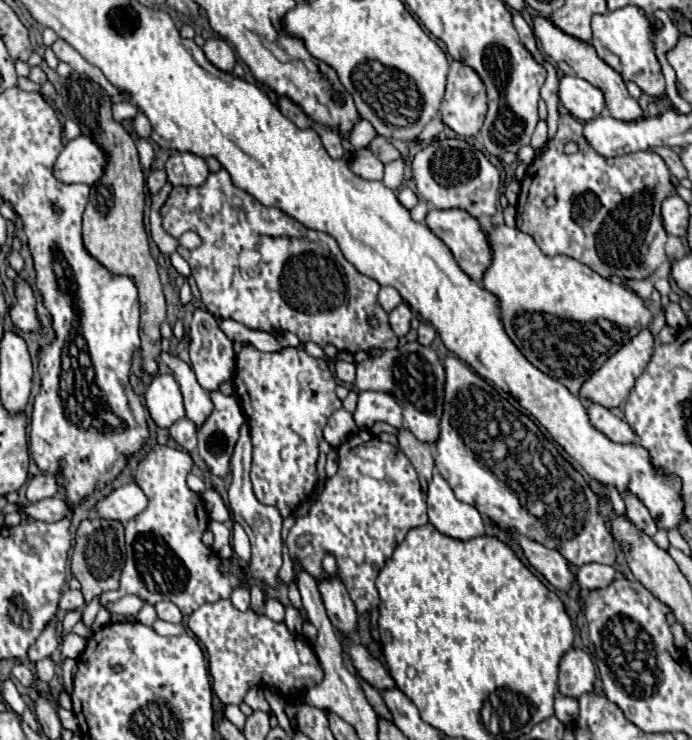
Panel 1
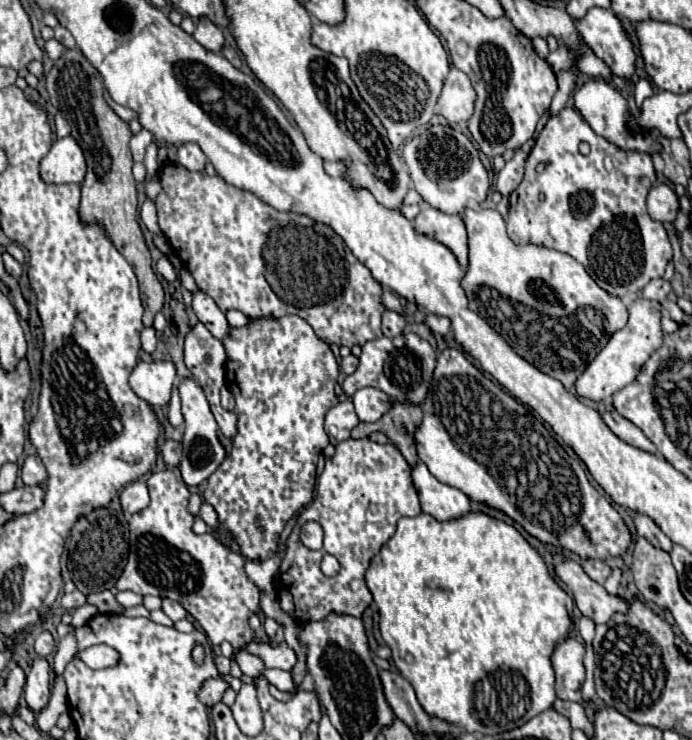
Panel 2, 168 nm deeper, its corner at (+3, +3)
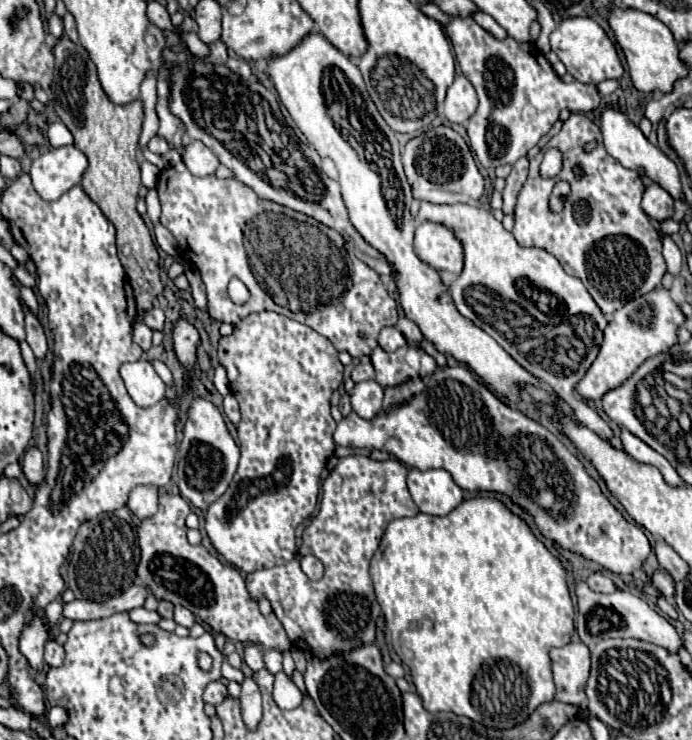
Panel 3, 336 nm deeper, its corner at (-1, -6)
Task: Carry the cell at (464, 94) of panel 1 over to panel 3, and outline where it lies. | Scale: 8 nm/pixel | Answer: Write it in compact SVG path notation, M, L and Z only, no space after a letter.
M461 74L455 76L455 82L449 86L447 96L445 96L445 118L449 122L465 124L467 118L475 112L477 108L477 94L473 84Z

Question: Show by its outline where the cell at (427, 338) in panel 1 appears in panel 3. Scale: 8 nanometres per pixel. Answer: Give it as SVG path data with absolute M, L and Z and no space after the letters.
M421 202L417 218L419 222L447 226L463 246L463 270L449 286L457 310L487 330L525 370L543 384L549 384L557 396L571 404L579 422L603 440L611 440L615 436L613 428L573 394L577 382L591 366L581 360L593 360L597 354L597 326L601 330L607 326L607 318L595 306L579 278L569 276L549 252L519 246L513 234L491 212L479 206Z

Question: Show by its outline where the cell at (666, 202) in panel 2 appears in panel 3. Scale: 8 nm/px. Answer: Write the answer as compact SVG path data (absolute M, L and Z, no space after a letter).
M649 184L649 186L645 186L641 208L645 210L645 214L651 220L661 222L661 220L671 218L671 214L673 214L673 198L659 184Z

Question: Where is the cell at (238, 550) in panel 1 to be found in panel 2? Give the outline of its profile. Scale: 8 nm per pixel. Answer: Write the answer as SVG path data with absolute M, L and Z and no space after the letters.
M285 547L281 549L279 555L267 559L265 563L255 563L255 561L251 561L251 559L245 561L245 573L251 577L251 581L253 581L261 591L273 591L273 589L275 589L275 577L277 577L277 571L279 571L279 563L281 563L283 553L285 553Z

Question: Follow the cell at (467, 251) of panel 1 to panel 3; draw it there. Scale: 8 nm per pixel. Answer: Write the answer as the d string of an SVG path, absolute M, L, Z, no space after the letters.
M423 222L415 230L415 254L439 272L459 276L463 270L463 248L445 226Z

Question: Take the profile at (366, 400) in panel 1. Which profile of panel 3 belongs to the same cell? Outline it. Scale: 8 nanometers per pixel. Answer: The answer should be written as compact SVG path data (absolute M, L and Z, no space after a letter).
M375 380L367 382L357 382L353 390L347 392L351 398L353 410L361 418L373 418L375 414L381 412L381 400L383 400L383 388Z

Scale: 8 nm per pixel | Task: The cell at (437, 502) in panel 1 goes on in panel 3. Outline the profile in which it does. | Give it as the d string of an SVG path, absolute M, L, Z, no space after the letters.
M411 468L407 474L407 488L417 508L433 516L449 514L463 500L463 490L453 482L451 474L443 468L437 470Z

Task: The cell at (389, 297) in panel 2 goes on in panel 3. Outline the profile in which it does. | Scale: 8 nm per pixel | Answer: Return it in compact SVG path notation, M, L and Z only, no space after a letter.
M399 318L399 322L397 322L397 328L403 332L403 336L407 338L407 340L413 340L413 342L421 342L423 340L423 334L421 334L421 330L411 322L411 320L407 320L407 318Z

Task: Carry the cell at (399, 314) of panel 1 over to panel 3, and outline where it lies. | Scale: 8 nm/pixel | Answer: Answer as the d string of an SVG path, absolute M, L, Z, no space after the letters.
M383 328L379 332L379 338L377 338L379 346L385 350L385 352L395 352L397 348L405 346L405 336L397 330L397 328Z

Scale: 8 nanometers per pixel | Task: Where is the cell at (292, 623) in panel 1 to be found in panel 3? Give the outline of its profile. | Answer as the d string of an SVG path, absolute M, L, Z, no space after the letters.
M267 650L265 652L265 668L271 674L277 674L281 670L281 654L275 652L275 650Z

